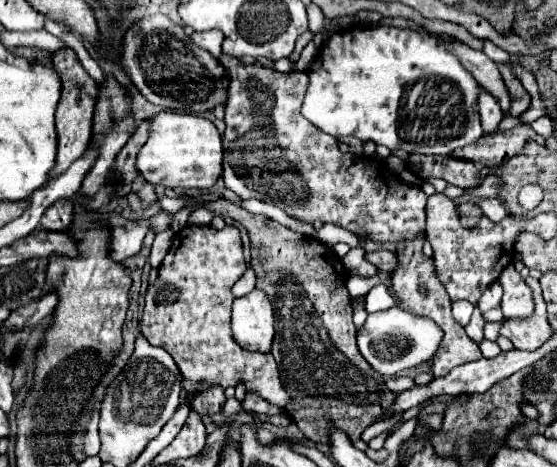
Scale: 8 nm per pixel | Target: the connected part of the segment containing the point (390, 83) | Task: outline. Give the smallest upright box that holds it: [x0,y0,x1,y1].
[301,25,481,155]

